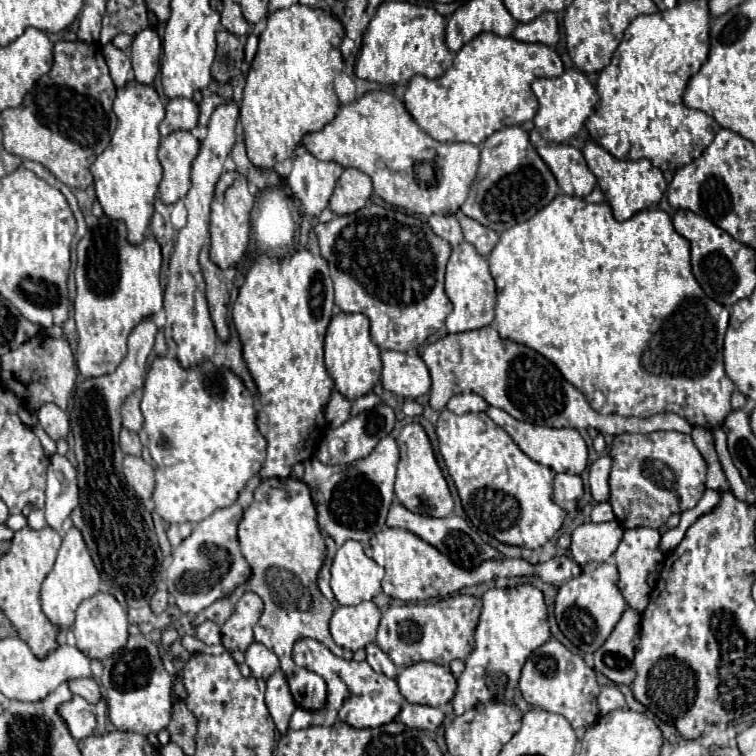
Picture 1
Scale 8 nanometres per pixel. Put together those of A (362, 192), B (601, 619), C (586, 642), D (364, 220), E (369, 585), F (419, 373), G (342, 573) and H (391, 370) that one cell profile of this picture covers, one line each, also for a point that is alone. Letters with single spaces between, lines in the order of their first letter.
A
B C
D
E G
F H

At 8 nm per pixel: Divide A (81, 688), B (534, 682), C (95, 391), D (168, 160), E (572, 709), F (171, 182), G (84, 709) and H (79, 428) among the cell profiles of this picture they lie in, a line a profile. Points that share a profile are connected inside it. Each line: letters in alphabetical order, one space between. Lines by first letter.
A
B E
C H
D F
G

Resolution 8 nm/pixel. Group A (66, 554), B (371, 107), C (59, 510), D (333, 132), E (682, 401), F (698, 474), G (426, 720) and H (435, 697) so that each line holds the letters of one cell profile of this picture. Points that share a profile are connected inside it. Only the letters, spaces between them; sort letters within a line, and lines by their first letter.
A
B D
C
E
F
G
H

